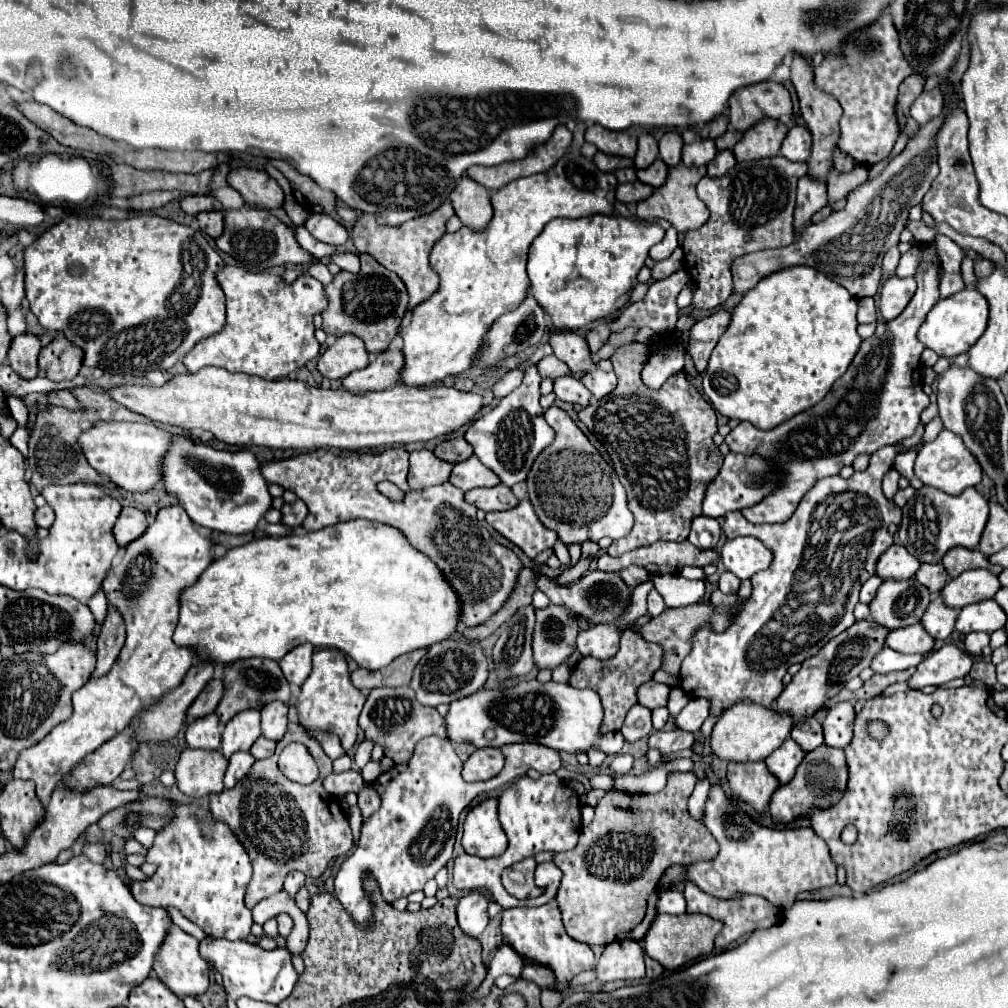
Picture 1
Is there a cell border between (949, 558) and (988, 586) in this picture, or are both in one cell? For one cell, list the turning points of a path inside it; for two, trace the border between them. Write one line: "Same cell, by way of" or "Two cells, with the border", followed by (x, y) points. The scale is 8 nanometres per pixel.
Two cells, with the border (949, 579), (957, 578), (962, 572), (971, 569), (988, 569), (998, 576)

